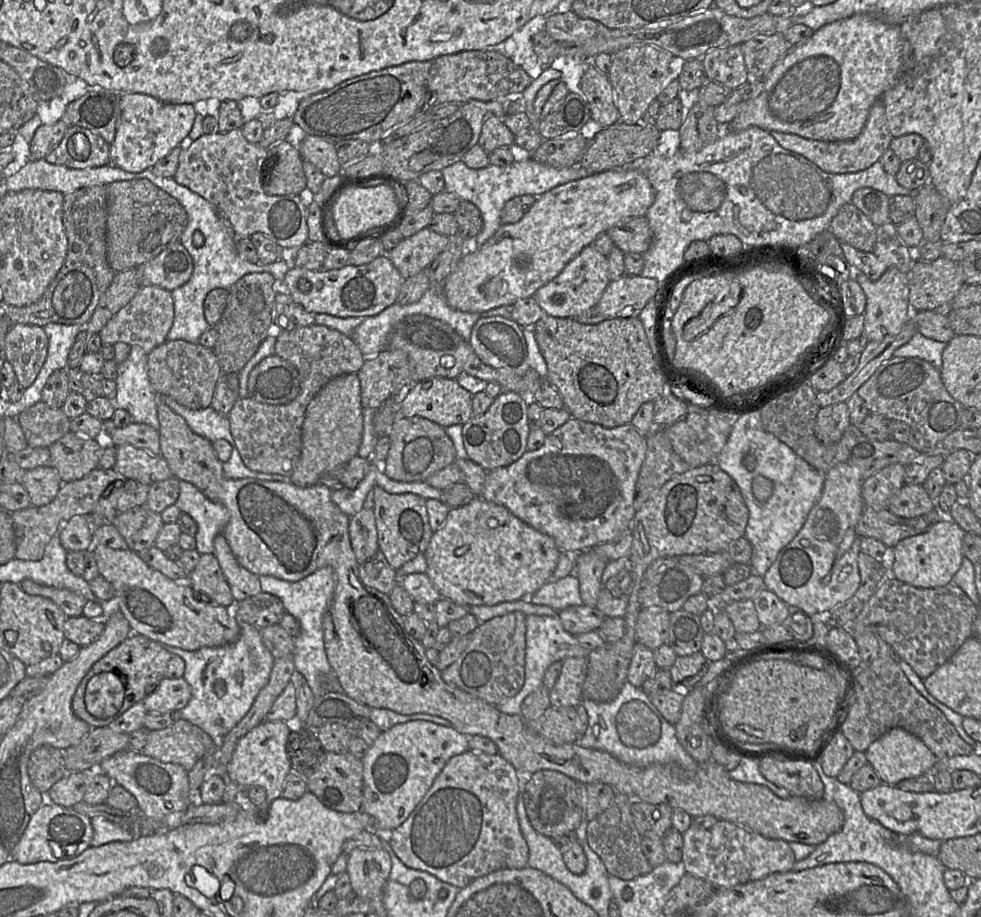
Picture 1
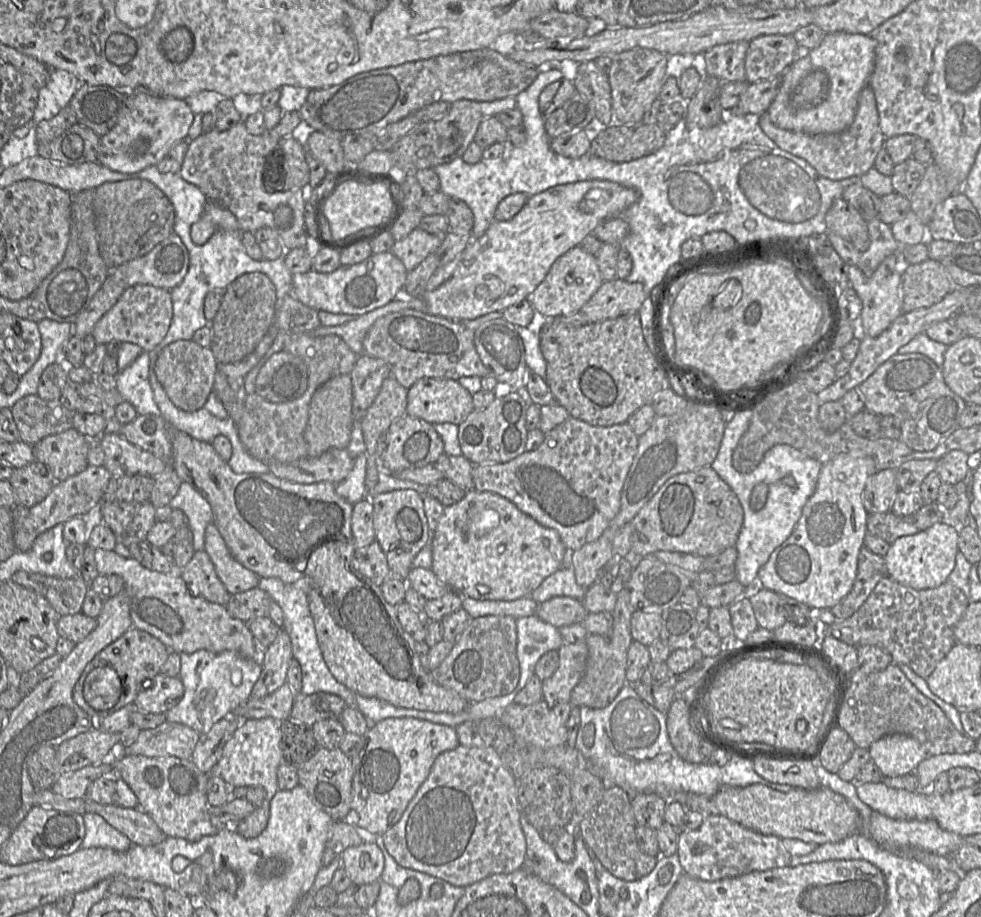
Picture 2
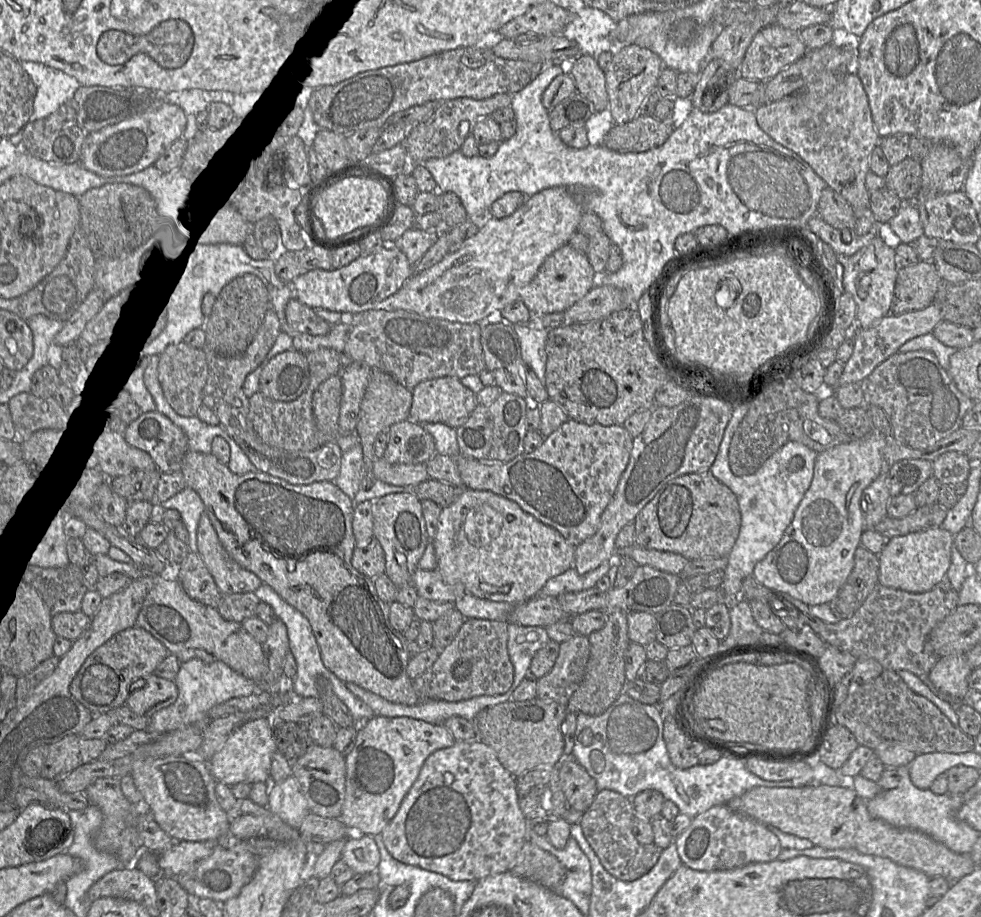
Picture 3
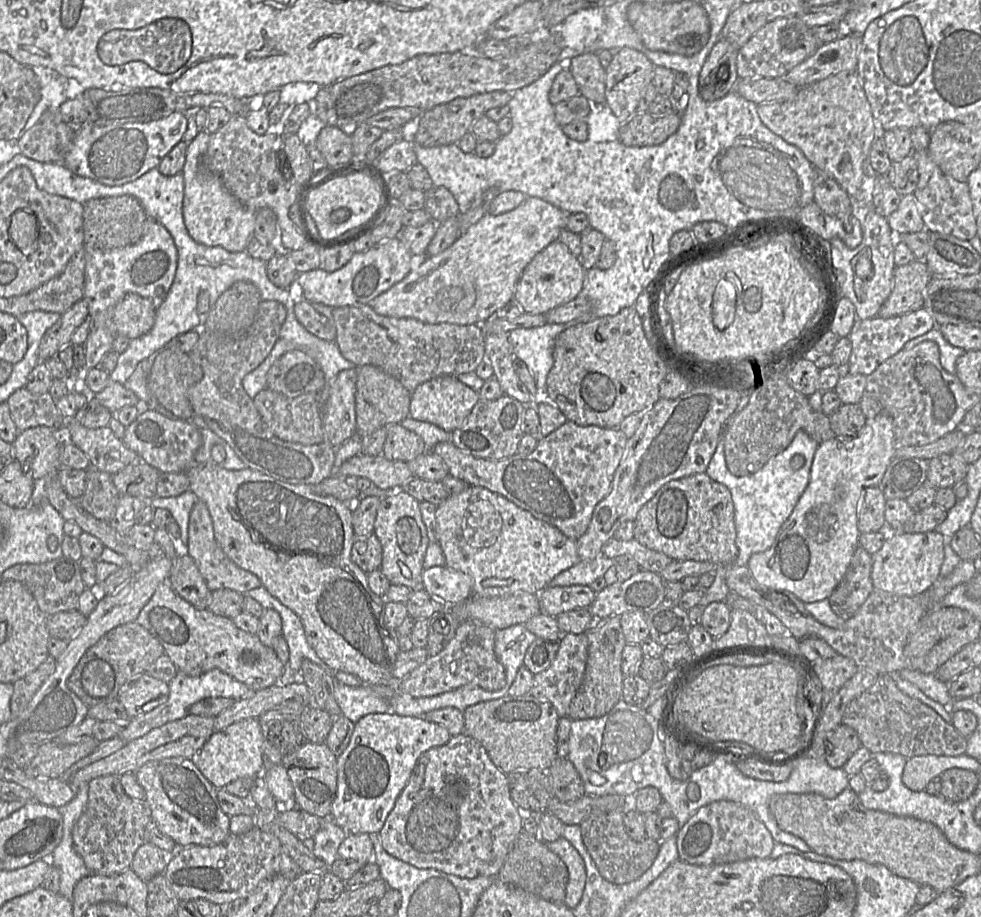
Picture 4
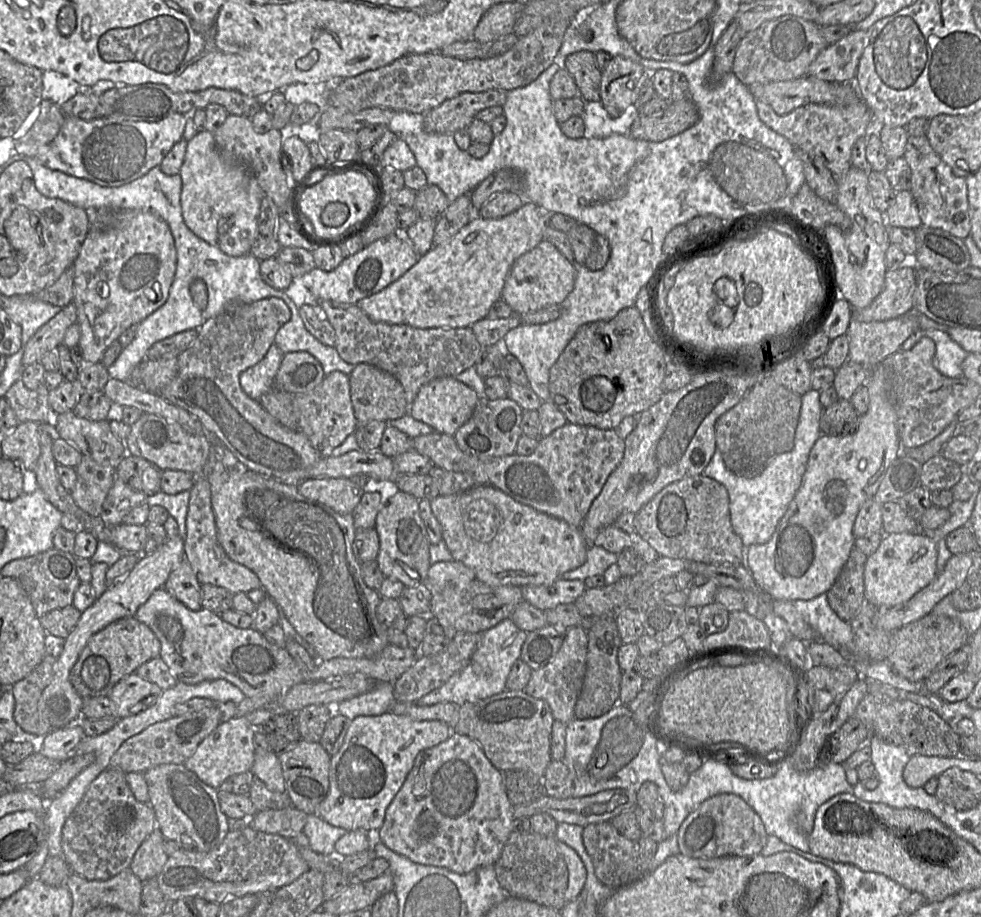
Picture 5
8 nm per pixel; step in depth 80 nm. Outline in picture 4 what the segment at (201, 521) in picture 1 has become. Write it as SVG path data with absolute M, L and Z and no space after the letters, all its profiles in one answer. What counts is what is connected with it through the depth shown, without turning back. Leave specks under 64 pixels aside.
M189 489L178 496L158 497L155 496L148 503L154 508L167 509L180 528L179 547L180 551L185 551L188 542L188 524L191 510L198 501L198 497Z

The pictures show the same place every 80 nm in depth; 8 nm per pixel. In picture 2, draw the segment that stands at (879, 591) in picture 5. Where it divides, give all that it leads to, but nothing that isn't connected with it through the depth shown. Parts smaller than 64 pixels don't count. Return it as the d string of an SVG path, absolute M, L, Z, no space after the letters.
M941 521L913 535L903 536L890 544L884 556L887 576L898 583L916 589L925 590L939 587L948 581L955 567L958 549L959 527Z

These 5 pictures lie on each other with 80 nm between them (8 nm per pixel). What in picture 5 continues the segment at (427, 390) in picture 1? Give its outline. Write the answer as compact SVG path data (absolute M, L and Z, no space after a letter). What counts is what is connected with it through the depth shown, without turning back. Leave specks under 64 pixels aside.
M453 376L436 378L423 385L411 408L410 415L431 426L435 432L454 436L473 414L479 400L477 392Z

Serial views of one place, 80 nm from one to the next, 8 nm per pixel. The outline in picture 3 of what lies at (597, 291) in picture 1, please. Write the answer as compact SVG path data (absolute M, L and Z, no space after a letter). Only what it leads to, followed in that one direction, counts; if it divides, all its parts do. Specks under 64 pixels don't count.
M565 244L549 255L535 277L520 291L520 299L532 316L565 312L594 287L595 271L586 255Z

